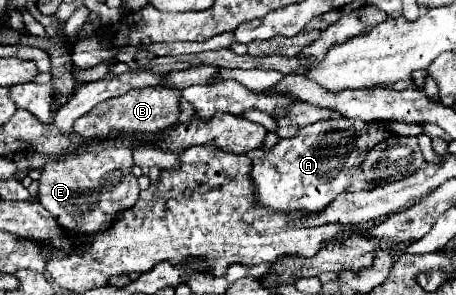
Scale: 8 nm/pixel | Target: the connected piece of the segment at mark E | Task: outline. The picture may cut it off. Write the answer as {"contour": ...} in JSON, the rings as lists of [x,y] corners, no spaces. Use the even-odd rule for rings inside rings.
{"contour":[[[105,149],[99,153],[85,153],[61,161],[49,161],[41,171],[37,201],[55,217],[55,221],[77,237],[103,233],[111,227],[115,215],[129,209],[139,199],[139,183],[131,173],[131,149]]]}

